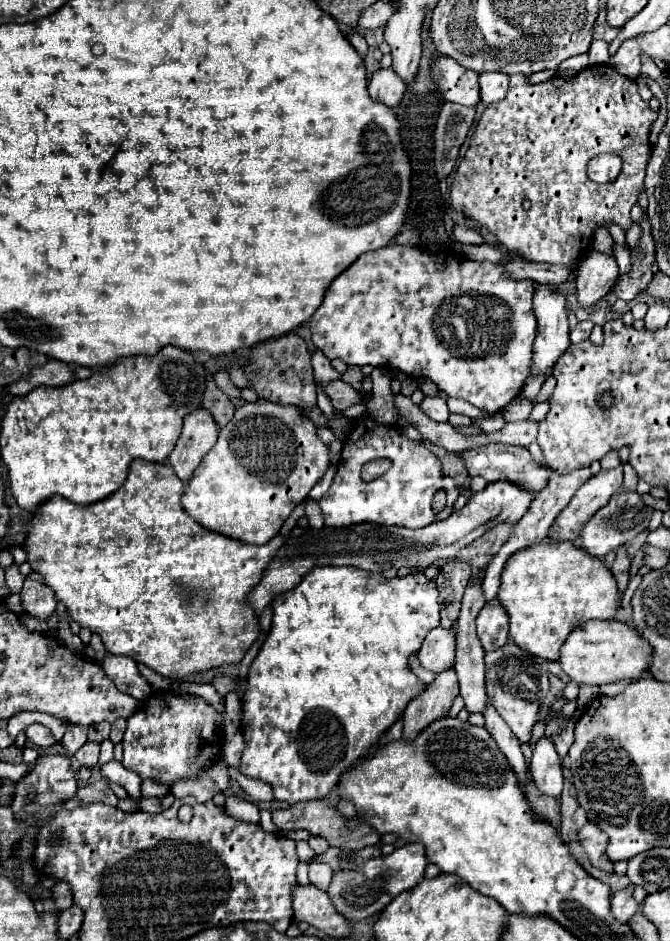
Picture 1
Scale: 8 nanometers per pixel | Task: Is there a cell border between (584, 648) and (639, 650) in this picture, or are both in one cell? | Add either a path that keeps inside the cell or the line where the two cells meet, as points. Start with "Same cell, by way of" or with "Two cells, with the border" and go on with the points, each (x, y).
Same cell, by way of (599, 650)

